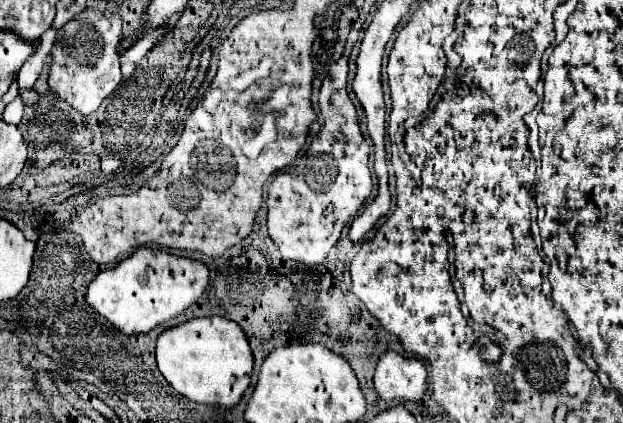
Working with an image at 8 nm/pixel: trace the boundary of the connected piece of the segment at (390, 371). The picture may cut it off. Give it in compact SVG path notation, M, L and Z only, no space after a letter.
M393 350L383 352L373 376L375 392L385 400L421 400L427 390L427 370L419 358L405 358Z

